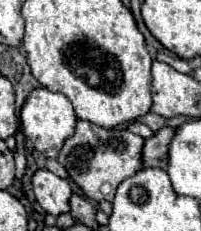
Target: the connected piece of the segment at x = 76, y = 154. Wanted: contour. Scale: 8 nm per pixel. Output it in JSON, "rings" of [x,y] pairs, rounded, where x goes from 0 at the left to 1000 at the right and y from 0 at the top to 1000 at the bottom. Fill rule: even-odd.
{"rings":[[[388,524],[368,584],[318,610],[289,706],[338,732],[348,775],[418,827],[438,861],[557,870],[577,810],[706,732],[706,628],[716,602],[637,558],[507,558],[448,524]],[[527,792],[547,792],[547,827],[507,827]]]}

